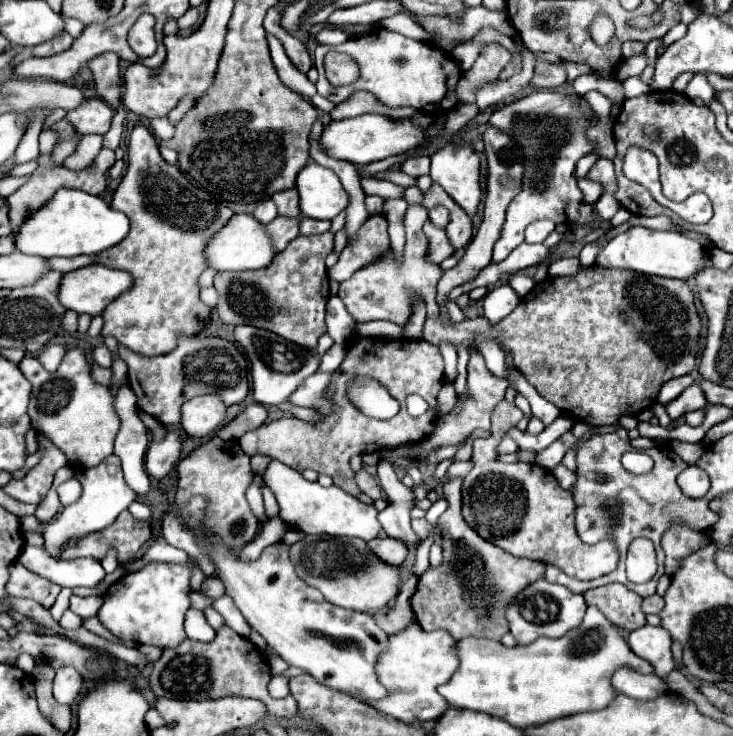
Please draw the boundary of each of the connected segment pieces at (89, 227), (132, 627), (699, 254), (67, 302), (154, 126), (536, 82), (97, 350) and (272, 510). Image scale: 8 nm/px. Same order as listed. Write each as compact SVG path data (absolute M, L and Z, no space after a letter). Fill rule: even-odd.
M58 189L54 199L40 207L18 231L14 233L16 249L26 255L38 257L74 257L74 255L96 255L128 235L128 217L120 211L110 209L106 201L96 195L78 189Z
M194 559L188 565L152 561L136 573L118 579L104 595L104 605L98 611L100 623L118 639L138 645L154 645L160 649L176 647L186 639L184 615L190 607L190 575L198 567Z
M632 227L630 231L616 235L608 245L598 253L596 265L606 269L624 269L638 271L644 275L658 275L670 279L688 279L708 263L706 251L694 239L688 239L682 233L674 231L654 231L646 227Z
M102 265L80 267L62 277L58 289L58 301L62 307L76 313L100 315L108 303L112 303L120 293L130 289L132 277L126 271L108 269Z
M156 117L150 121L150 127L155 136L161 140L168 140L173 137L175 128L170 124L168 117Z
M544 59L536 61L536 71L530 81L530 85L534 89L556 89L556 87L564 85L564 81L566 81L566 75L560 65L548 63Z
M104 343L94 347L94 351L92 351L92 357L94 357L94 363L98 363L100 367L111 368L112 353L110 353L110 349L108 349Z
M262 487L262 495L264 495L264 507L266 507L266 517L272 519L272 517L278 517L278 503L272 495L272 491L268 487Z

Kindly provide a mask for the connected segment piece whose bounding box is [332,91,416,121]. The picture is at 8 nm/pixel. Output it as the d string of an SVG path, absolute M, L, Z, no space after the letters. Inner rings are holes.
M356 91L350 99L342 101L340 105L334 107L334 121L340 119L348 119L348 117L358 117L358 115L366 115L366 113L378 113L390 119L408 119L412 117L416 111L414 109L392 109L392 107L384 107L376 101L376 97L372 93L366 91Z

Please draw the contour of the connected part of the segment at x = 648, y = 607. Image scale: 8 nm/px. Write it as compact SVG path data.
M652 595L652 597L646 597L644 603L642 603L642 611L644 613L660 613L664 607L664 599L660 595Z

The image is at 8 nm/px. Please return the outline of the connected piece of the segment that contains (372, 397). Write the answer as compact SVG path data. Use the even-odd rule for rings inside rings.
M354 377L350 380L348 397L368 417L390 419L400 409L400 403L392 395L388 395L388 391L378 381L366 377Z

